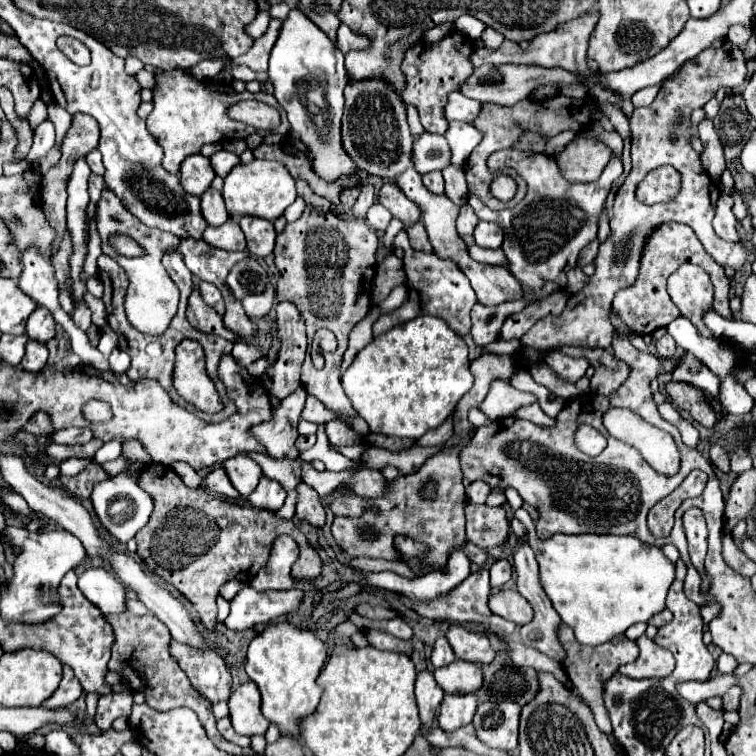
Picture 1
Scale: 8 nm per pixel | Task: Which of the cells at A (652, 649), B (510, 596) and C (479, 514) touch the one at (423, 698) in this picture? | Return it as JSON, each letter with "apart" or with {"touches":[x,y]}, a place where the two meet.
{"A":"apart","B":"apart","C":"apart"}

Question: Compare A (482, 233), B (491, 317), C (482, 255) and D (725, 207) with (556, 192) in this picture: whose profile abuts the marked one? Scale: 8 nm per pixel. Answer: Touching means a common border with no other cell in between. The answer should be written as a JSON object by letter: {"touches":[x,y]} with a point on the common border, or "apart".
{"A":{"touches":[502,232]},"B":{"touches":[532,292]},"C":{"touches":[505,255]},"D":"apart"}

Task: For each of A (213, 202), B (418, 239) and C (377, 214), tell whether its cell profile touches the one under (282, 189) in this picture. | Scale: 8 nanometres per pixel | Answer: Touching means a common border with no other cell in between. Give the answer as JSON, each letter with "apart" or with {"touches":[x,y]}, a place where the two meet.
{"A":{"touches":[224,204]},"B":"apart","C":"apart"}

